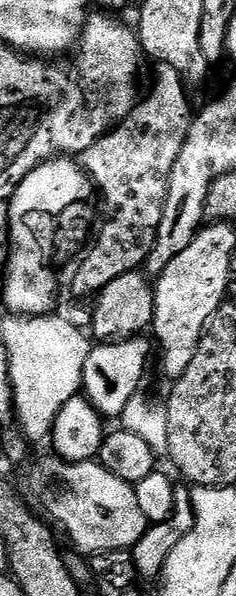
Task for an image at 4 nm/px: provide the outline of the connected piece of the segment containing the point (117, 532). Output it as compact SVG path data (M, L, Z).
M50 458L32 463L27 484L39 496L39 504L47 511L52 525L60 524L71 539L76 553L125 552L134 548L149 527L137 502L134 487L114 476L99 462L68 464L66 460Z

